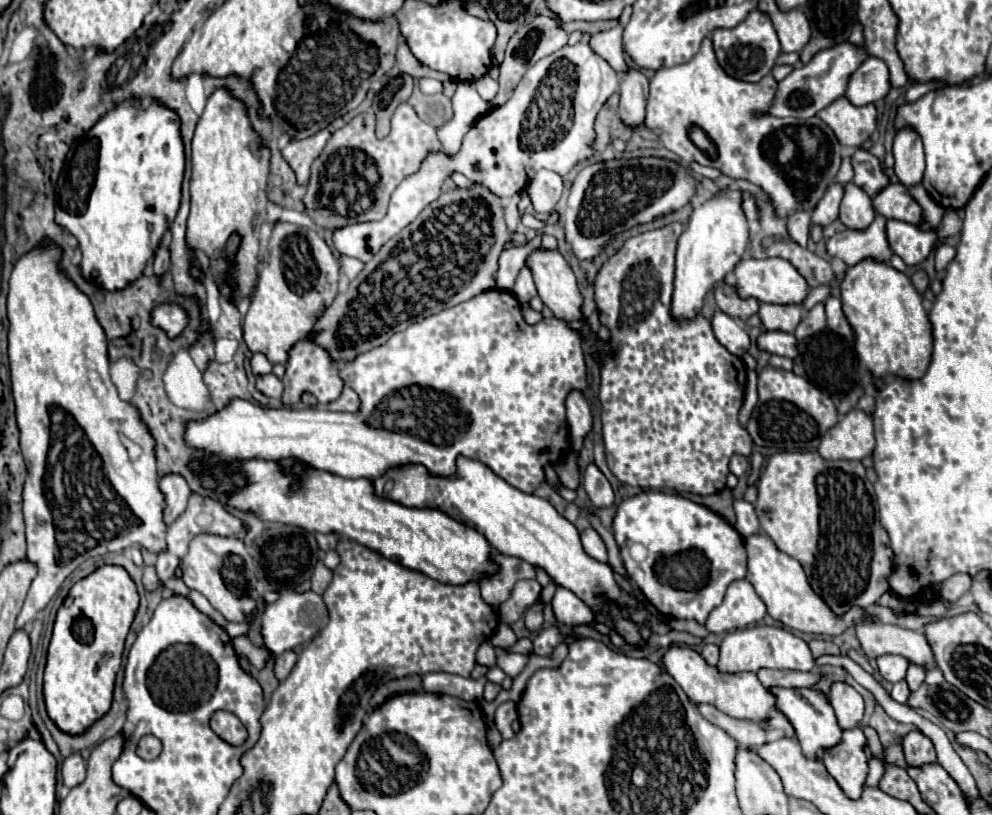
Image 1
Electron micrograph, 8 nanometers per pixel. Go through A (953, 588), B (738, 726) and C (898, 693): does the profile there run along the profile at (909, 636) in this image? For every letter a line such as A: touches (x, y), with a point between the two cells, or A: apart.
A: apart
B: apart
C: apart

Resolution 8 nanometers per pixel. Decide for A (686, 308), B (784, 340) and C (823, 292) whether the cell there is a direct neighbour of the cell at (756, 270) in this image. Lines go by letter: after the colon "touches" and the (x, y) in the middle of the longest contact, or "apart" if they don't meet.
A: touches (738, 262)
B: apart
C: touches (806, 297)

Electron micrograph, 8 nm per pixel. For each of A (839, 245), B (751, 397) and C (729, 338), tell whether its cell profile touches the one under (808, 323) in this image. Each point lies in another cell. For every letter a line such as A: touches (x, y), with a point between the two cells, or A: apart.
A: apart
B: apart
C: apart

